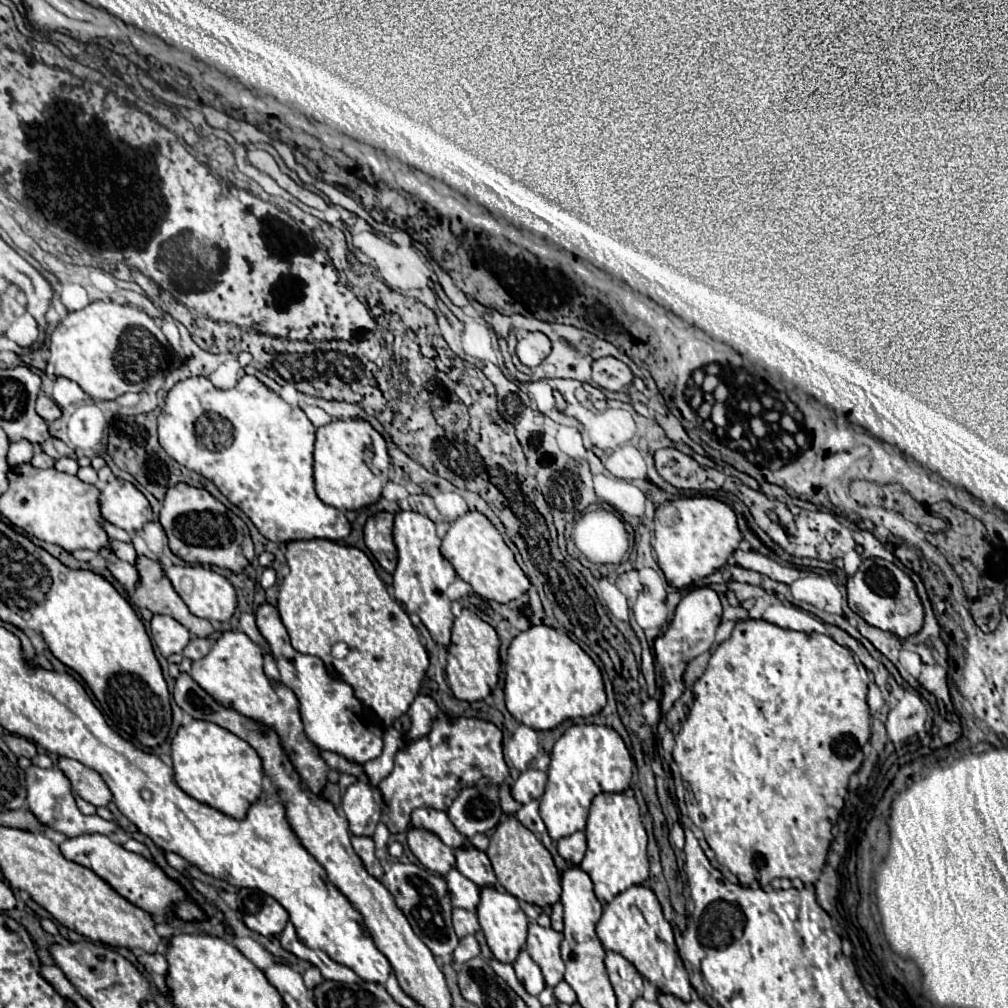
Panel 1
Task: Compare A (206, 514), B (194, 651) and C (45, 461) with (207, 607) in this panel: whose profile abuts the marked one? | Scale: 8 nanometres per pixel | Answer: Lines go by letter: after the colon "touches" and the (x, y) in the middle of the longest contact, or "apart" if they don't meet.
A: touches (206, 565)
B: apart
C: apart

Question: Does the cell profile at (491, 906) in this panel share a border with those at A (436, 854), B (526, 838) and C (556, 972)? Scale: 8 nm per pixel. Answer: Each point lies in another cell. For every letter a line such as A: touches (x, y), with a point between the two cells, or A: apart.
A: apart
B: touches (514, 896)
C: touches (527, 933)

